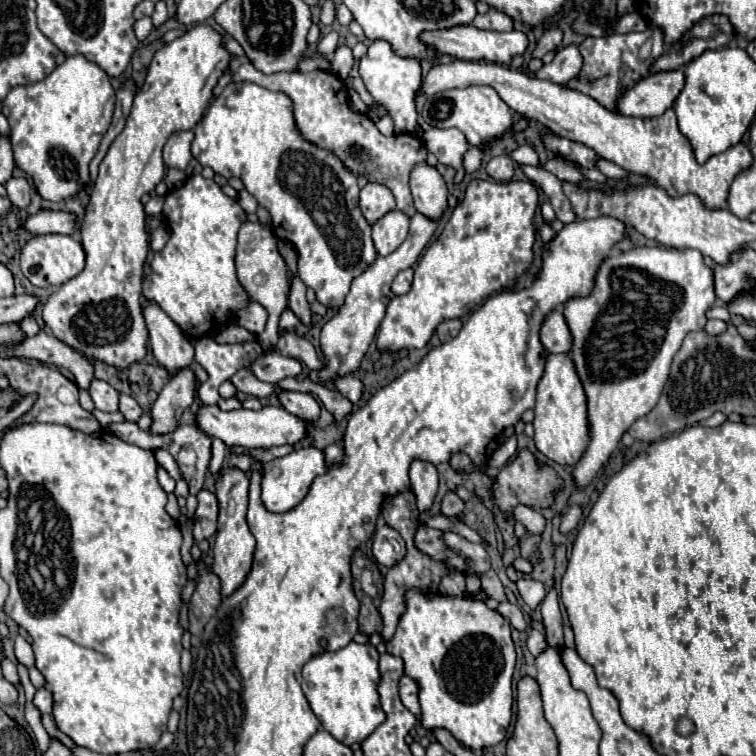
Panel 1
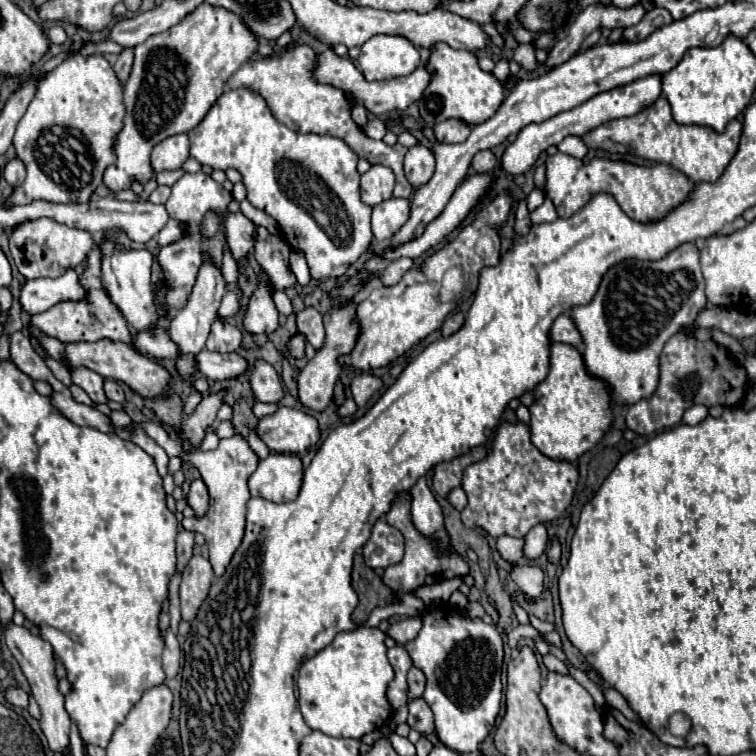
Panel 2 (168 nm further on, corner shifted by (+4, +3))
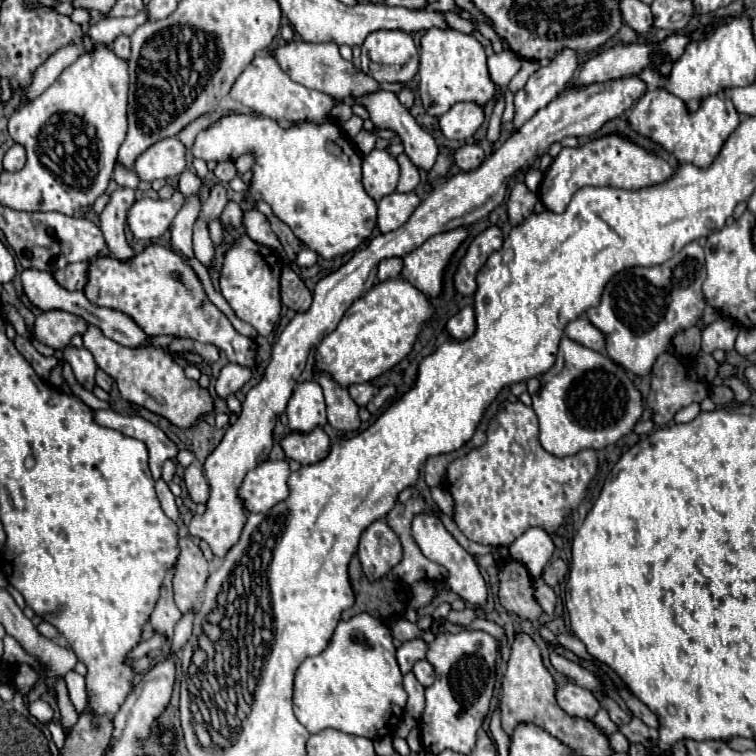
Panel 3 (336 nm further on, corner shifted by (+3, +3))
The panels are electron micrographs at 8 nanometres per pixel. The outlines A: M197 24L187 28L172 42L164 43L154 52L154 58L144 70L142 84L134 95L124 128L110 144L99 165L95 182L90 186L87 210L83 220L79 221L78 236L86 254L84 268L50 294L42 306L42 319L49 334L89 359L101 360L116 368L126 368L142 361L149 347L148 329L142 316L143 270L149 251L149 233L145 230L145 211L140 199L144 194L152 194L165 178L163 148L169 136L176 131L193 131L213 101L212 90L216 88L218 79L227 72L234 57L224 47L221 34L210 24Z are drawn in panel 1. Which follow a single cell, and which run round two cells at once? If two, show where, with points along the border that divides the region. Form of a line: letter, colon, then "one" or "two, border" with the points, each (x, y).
A: one

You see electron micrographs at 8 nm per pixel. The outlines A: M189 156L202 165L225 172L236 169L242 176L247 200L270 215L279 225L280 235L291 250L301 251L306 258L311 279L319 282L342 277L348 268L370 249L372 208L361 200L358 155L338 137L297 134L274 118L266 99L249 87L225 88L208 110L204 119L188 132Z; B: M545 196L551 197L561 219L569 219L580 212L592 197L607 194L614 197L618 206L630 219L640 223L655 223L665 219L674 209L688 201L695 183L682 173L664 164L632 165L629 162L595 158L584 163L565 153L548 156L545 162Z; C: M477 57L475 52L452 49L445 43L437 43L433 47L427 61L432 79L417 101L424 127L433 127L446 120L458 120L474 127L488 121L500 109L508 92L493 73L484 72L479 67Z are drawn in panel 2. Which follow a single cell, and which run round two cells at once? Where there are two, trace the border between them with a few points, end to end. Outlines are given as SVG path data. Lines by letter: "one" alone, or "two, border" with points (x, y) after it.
A: one
B: one
C: one

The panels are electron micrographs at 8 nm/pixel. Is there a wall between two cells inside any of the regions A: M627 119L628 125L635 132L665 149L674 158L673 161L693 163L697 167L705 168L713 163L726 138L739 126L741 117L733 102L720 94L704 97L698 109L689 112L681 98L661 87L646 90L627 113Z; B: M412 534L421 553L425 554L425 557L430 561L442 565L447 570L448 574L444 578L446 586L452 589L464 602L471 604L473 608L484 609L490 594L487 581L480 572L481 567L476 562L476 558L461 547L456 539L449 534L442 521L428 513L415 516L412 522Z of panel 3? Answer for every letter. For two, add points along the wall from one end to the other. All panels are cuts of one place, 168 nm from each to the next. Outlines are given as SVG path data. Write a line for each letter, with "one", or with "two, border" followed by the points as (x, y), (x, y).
A: one
B: one

